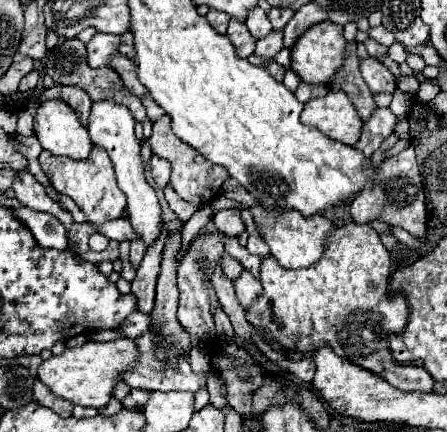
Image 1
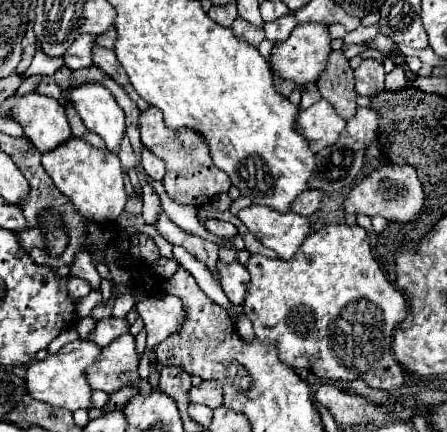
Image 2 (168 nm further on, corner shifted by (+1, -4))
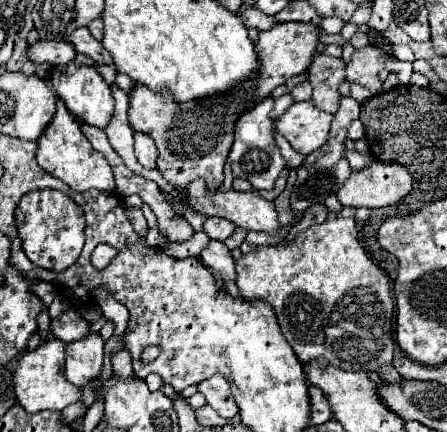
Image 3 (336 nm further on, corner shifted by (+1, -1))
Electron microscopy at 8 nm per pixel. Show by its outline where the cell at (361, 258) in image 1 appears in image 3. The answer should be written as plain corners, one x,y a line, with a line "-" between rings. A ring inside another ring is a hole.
333,217
321,225
313,225
299,233
289,245
277,247
253,247
247,255
235,261
237,287
243,299
261,297
277,315
281,333
293,347
301,363
315,357
327,357
335,367
343,371
377,371
383,363
393,359
393,295
387,275
367,257
357,237
355,219

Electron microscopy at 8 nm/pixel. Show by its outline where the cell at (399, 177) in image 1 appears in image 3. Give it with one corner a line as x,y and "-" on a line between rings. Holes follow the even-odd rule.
373,161
369,167
353,171
349,175
349,179
339,187
337,199
341,201
341,205
351,207
387,207
399,203
409,191
411,191
411,175
405,167
401,167
399,163

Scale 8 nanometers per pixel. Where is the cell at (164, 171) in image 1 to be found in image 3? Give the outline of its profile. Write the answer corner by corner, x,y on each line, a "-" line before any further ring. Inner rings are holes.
135,133
135,155
139,159
139,163
147,169
155,167
155,159
157,159
157,147
155,141
149,135
143,133

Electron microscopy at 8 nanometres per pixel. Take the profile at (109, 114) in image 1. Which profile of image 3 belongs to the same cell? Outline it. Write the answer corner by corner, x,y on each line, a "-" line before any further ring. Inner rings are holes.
77,61
57,65
57,67
51,69
49,81
51,81
51,87
55,89
55,93
63,99
67,111
71,115
75,115
79,121
83,121
87,125
95,125
99,129
103,129
109,123
111,113
113,113
113,95
111,95
111,87
95,71
95,67
81,65

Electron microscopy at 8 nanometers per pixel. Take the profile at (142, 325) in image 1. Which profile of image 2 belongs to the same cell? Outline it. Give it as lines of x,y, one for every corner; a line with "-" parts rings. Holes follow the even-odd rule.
105,318
105,320
99,320
93,334
89,336
91,342
99,344
99,346
109,346
117,336
121,334
127,334
129,332
129,322
125,318

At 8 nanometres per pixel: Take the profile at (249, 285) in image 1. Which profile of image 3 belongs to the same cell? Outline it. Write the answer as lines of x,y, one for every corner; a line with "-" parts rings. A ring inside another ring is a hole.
211,241
203,251
201,251
201,261
217,271
223,279
235,279
235,261
227,249
225,243

